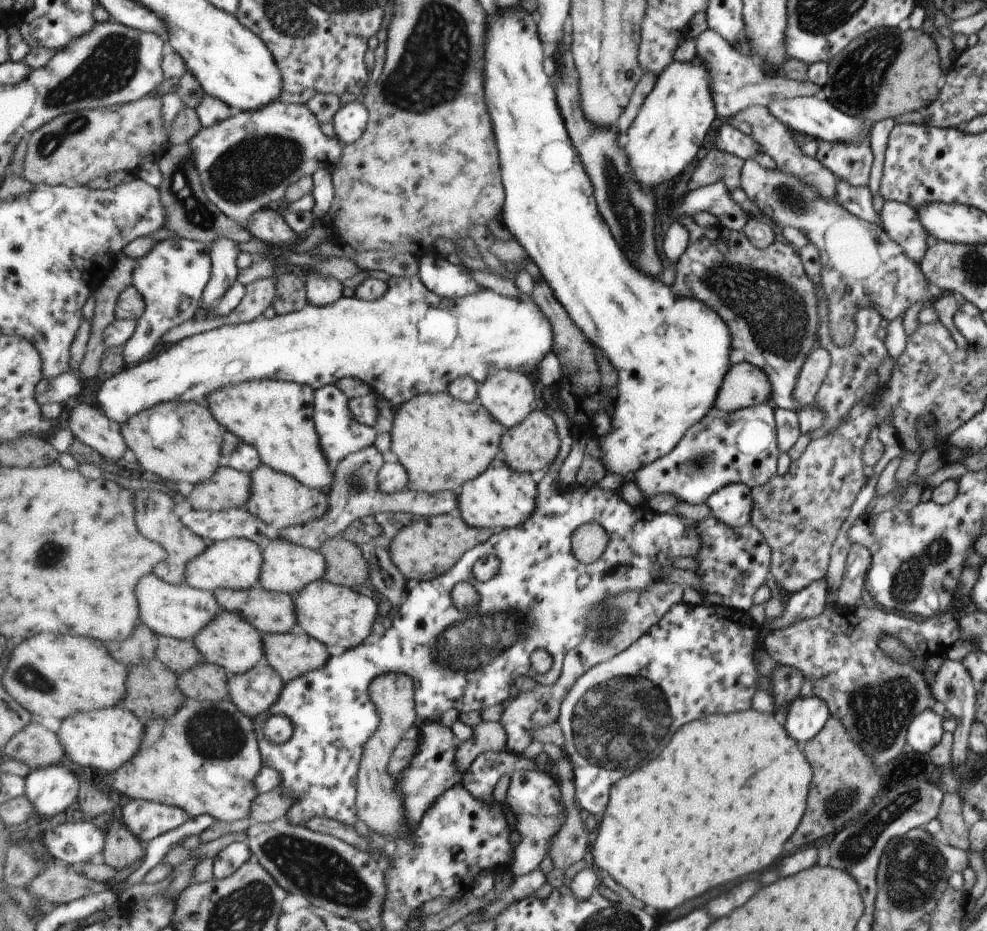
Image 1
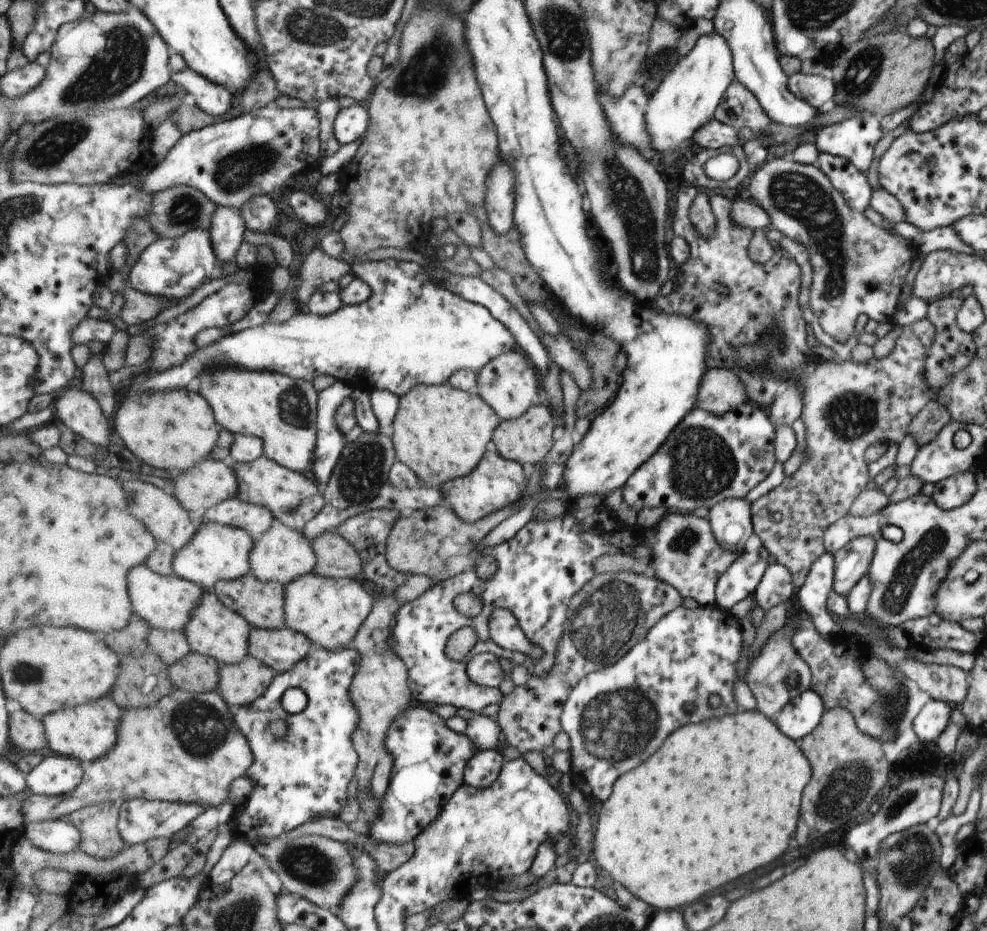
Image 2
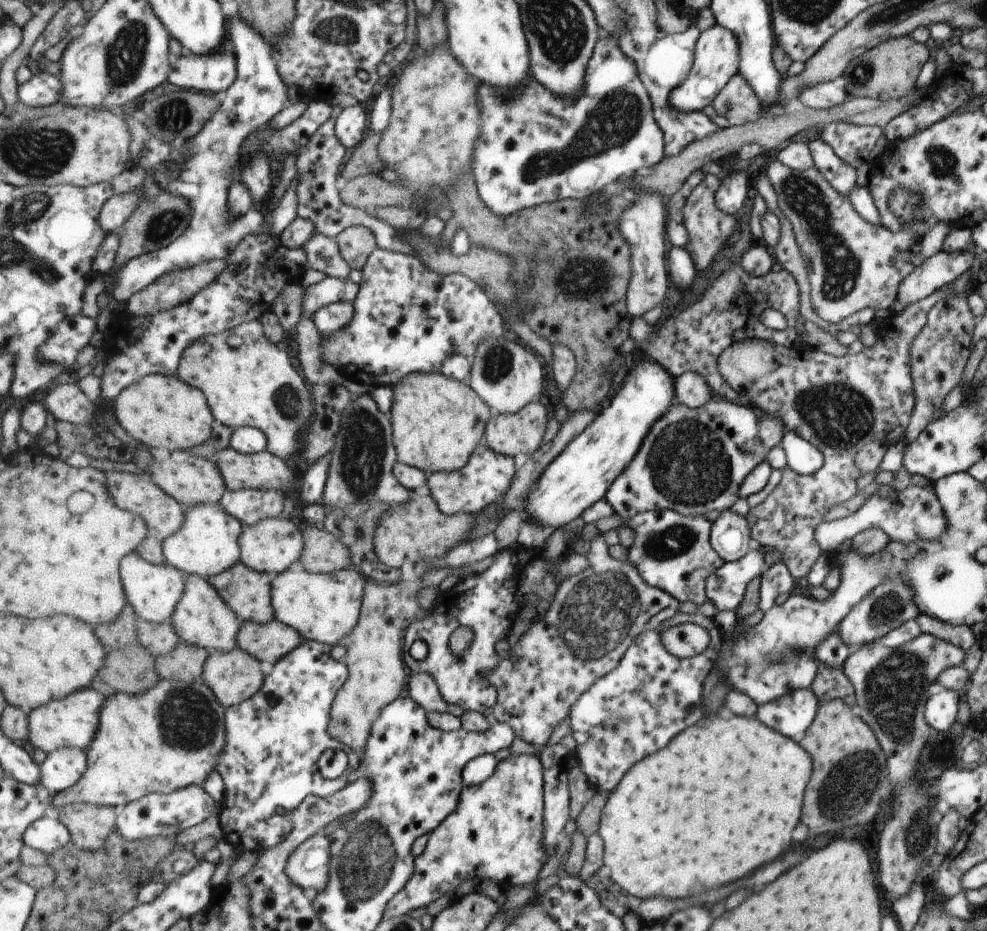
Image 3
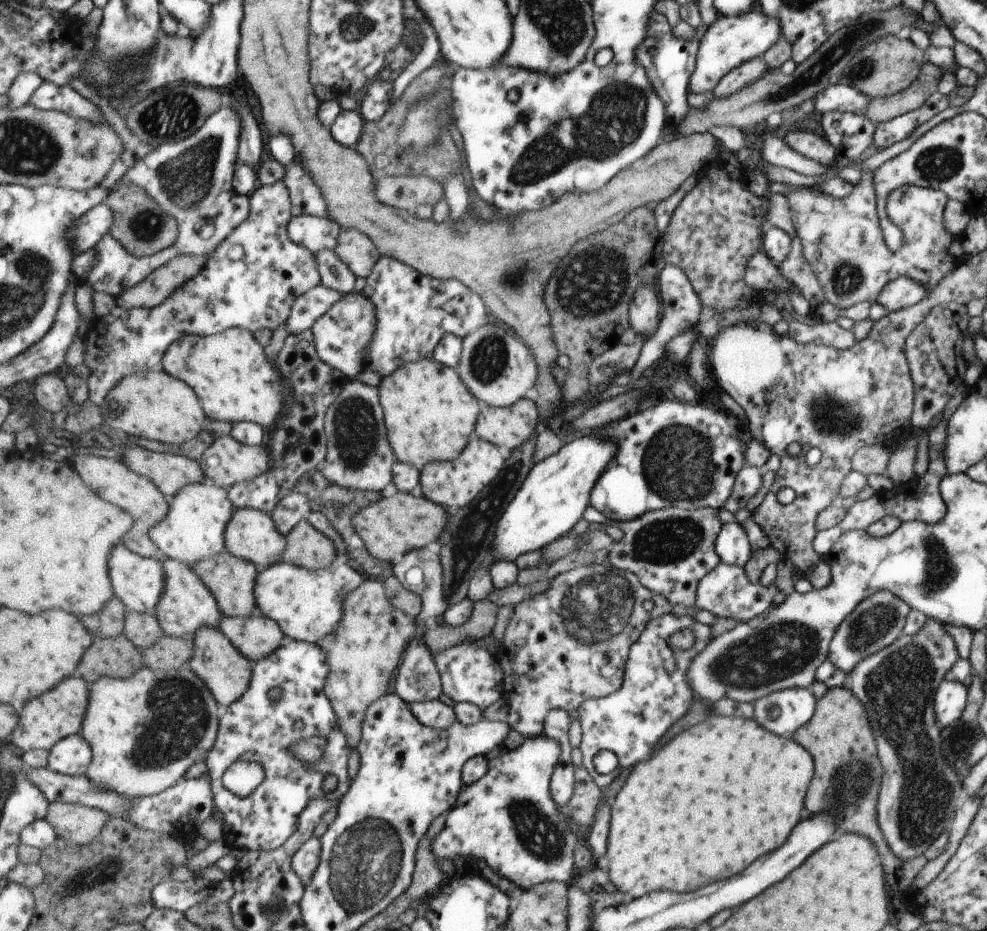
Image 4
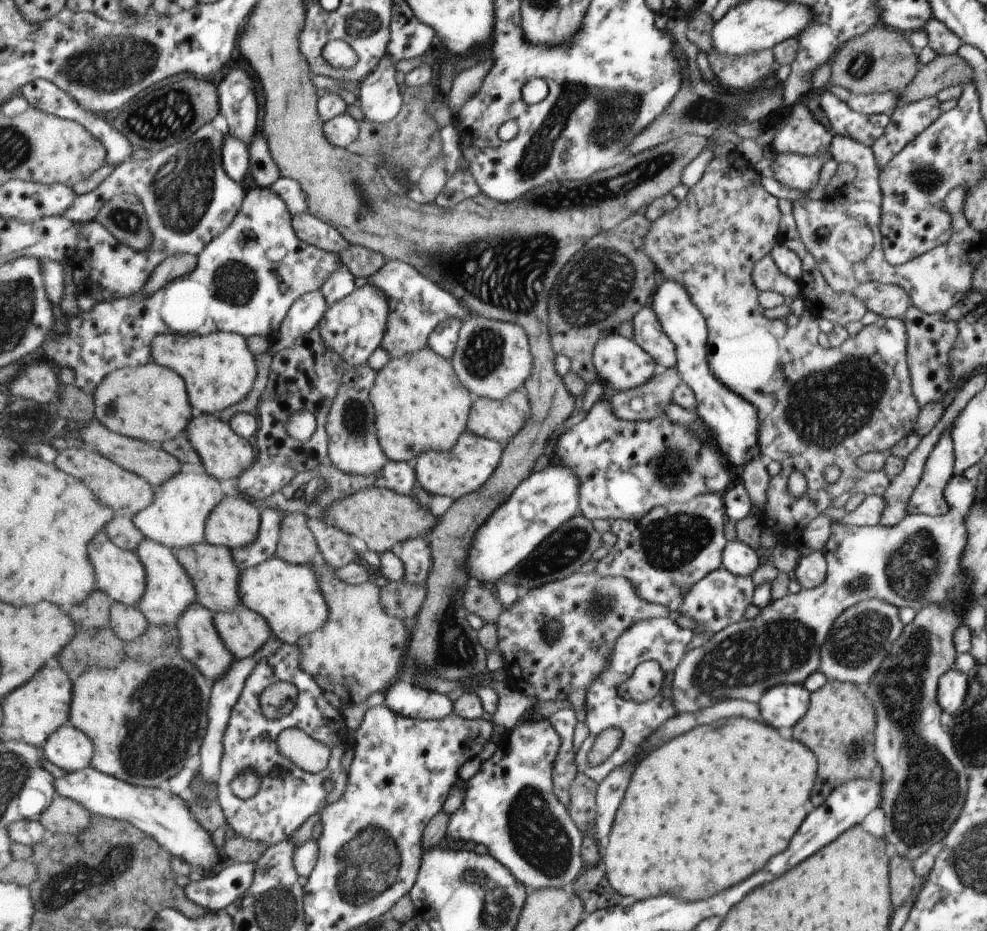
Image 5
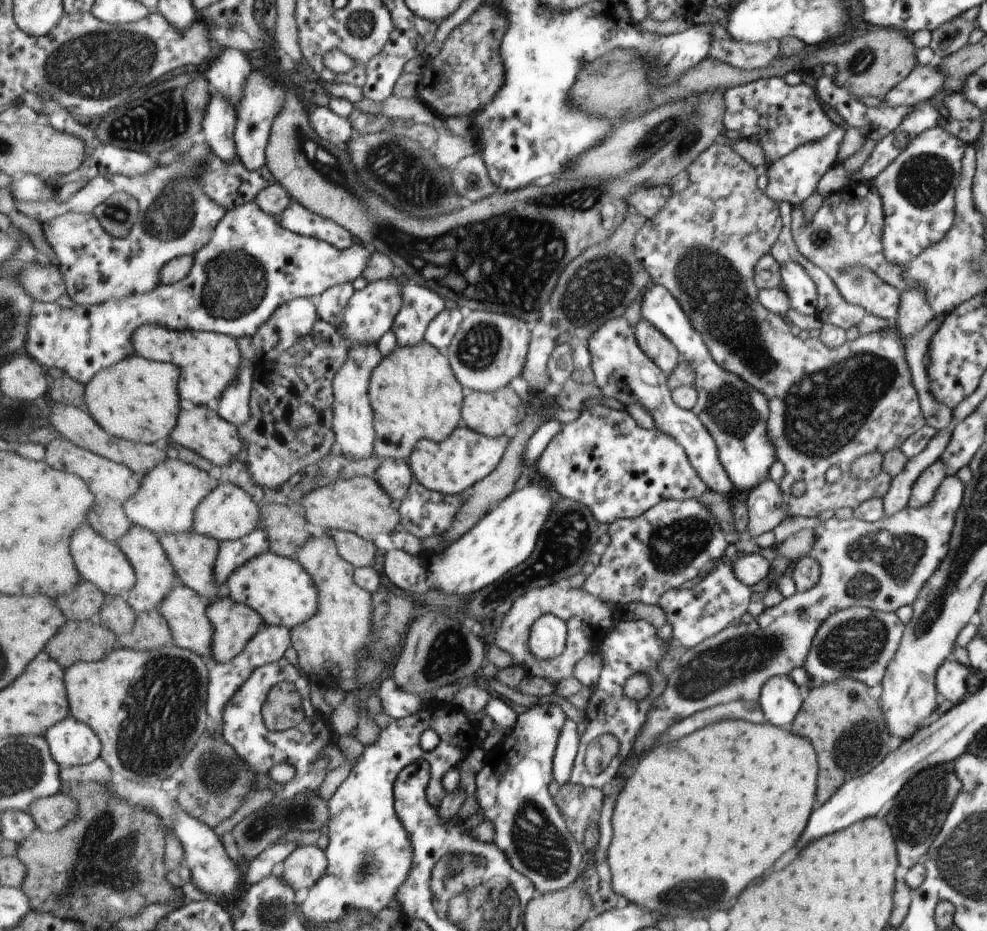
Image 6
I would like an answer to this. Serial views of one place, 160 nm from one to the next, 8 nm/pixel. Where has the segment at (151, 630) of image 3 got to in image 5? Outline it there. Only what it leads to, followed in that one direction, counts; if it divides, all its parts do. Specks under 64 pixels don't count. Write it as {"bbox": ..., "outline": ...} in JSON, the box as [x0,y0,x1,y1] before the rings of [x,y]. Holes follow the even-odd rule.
{"bbox":[108,602,149,641],"outline":[[[121,602],[113,603],[111,622],[108,628],[112,629],[123,641],[139,639],[141,634],[147,632],[149,625],[145,614],[137,606]]]}

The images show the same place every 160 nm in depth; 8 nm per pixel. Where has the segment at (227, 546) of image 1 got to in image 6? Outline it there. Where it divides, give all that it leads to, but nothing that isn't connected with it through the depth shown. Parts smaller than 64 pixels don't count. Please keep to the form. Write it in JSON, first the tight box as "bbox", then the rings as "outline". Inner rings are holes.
{"bbox":[125,457,220,534],"outline":[[[163,457],[157,468],[143,477],[143,486],[135,498],[126,502],[125,512],[134,525],[163,534],[187,534],[194,531],[195,514],[199,506],[220,486],[220,480],[214,480],[206,471],[193,464],[183,462],[179,457]]]}

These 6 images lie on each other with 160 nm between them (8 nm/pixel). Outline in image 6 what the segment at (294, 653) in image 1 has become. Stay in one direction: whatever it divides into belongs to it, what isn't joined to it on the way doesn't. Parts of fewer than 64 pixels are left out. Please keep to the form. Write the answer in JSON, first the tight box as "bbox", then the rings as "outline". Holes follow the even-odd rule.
{"bbox":[207,593,266,663],"outline":[[[228,593],[208,606],[207,617],[216,630],[212,660],[216,663],[232,662],[266,625],[258,611],[233,601]]]}

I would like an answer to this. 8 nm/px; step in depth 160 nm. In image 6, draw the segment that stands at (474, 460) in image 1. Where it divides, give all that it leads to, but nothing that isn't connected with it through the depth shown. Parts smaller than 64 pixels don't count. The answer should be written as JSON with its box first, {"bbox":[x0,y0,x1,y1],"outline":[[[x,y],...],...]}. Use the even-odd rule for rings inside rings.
{"bbox":[370,341,466,461],"outline":[[[426,341],[417,346],[398,346],[389,356],[384,356],[370,381],[370,400],[378,436],[376,455],[408,461],[422,440],[445,442],[464,425],[466,393],[446,352]]]}

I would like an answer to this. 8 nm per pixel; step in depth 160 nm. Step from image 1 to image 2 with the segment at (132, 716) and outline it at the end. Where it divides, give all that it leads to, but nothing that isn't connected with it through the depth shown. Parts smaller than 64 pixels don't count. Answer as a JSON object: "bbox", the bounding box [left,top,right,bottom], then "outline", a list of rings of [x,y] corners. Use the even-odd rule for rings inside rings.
{"bbox":[43,695,124,765],"outline":[[[110,695],[76,707],[56,710],[43,718],[50,751],[78,758],[84,765],[97,761],[117,746],[118,726],[121,725],[124,714],[124,709]]]}

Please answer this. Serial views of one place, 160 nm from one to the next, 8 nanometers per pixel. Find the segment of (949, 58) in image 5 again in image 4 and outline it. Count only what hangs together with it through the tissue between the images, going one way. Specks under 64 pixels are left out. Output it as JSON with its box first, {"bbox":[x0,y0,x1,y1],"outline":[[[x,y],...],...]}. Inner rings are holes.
{"bbox":[863,61,955,125],"outline":[[[929,61],[923,63],[922,70],[915,81],[899,94],[887,98],[872,98],[863,114],[875,125],[905,114],[921,106],[925,99],[936,92],[939,79],[945,73],[955,74],[953,69],[940,69]]]}

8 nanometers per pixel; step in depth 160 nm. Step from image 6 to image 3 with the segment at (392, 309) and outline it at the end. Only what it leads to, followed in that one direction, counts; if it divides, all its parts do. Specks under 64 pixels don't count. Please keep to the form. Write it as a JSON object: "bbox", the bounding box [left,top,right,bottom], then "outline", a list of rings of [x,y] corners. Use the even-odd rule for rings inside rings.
{"bbox":[314,302,355,337],"outline":[[[338,302],[330,304],[315,313],[314,321],[323,337],[331,337],[346,329],[355,316],[354,302]]]}

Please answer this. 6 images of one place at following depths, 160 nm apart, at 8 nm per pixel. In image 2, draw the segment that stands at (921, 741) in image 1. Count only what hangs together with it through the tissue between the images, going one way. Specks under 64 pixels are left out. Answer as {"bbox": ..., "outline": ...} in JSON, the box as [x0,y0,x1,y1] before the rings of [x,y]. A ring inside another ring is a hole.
{"bbox":[912,699,952,740],"outline":[[[930,699],[912,720],[912,729],[919,740],[935,740],[950,720],[952,706]]]}

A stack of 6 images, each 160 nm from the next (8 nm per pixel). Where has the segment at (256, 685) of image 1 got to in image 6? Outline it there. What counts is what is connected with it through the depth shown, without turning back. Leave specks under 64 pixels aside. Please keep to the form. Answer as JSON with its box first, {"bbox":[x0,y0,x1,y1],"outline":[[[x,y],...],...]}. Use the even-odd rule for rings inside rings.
{"bbox":[159,580,216,664],"outline":[[[179,580],[178,584],[175,585],[174,592],[160,606],[159,614],[170,623],[170,628],[174,636],[174,644],[182,647],[183,650],[197,652],[199,656],[212,664],[214,662],[212,660],[216,630],[214,629],[214,624],[207,617],[208,606],[207,602],[203,602],[201,595],[197,594],[195,590],[187,587]]]}

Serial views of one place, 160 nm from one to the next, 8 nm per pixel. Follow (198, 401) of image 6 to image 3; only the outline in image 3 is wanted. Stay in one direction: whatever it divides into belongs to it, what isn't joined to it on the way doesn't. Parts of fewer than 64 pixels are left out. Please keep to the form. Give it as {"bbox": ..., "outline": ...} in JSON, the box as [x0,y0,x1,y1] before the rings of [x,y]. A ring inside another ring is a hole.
{"bbox":[177,322,314,460],"outline":[[[261,322],[243,323],[234,329],[203,337],[194,342],[185,352],[177,376],[191,386],[200,388],[210,403],[214,418],[232,429],[257,427],[267,435],[268,450],[283,460],[289,460],[295,454],[301,454],[301,436],[313,420],[314,402],[309,383],[293,368],[289,354],[282,346],[273,344],[263,332]],[[229,336],[240,336],[242,344],[237,348],[227,346]]]}

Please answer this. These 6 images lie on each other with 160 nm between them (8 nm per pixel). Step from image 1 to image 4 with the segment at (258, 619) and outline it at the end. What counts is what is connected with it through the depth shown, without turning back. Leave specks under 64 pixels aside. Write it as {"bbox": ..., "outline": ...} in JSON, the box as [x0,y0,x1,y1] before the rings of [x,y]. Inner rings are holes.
{"bbox":[193,550,259,617],"outline":[[[223,550],[218,556],[199,561],[193,569],[210,588],[225,616],[248,617],[258,611],[255,585],[257,585],[259,568],[254,562],[239,558],[229,551]]]}

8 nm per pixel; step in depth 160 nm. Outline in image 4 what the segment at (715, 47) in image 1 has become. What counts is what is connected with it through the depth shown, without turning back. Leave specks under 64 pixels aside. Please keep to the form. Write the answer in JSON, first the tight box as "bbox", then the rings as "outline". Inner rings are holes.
{"bbox":[814,83,870,113],"outline":[[[841,83],[828,86],[815,96],[814,108],[820,113],[837,111],[840,113],[863,113],[870,98],[854,87]]]}

